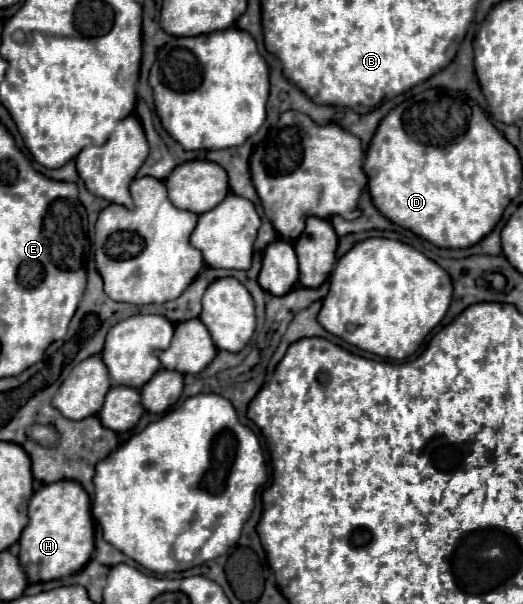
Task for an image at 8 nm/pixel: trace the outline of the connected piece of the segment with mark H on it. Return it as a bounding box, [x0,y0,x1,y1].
[19,481,95,583]

